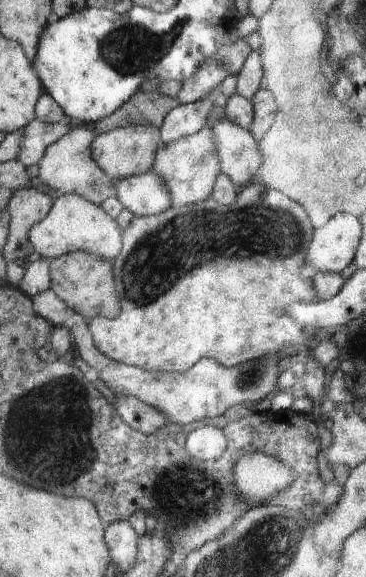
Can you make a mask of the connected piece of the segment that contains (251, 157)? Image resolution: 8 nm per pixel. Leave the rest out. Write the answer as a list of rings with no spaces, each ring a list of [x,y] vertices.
[[[226,117],[217,119],[210,131],[223,173],[240,187],[250,183],[263,157],[257,139]]]

